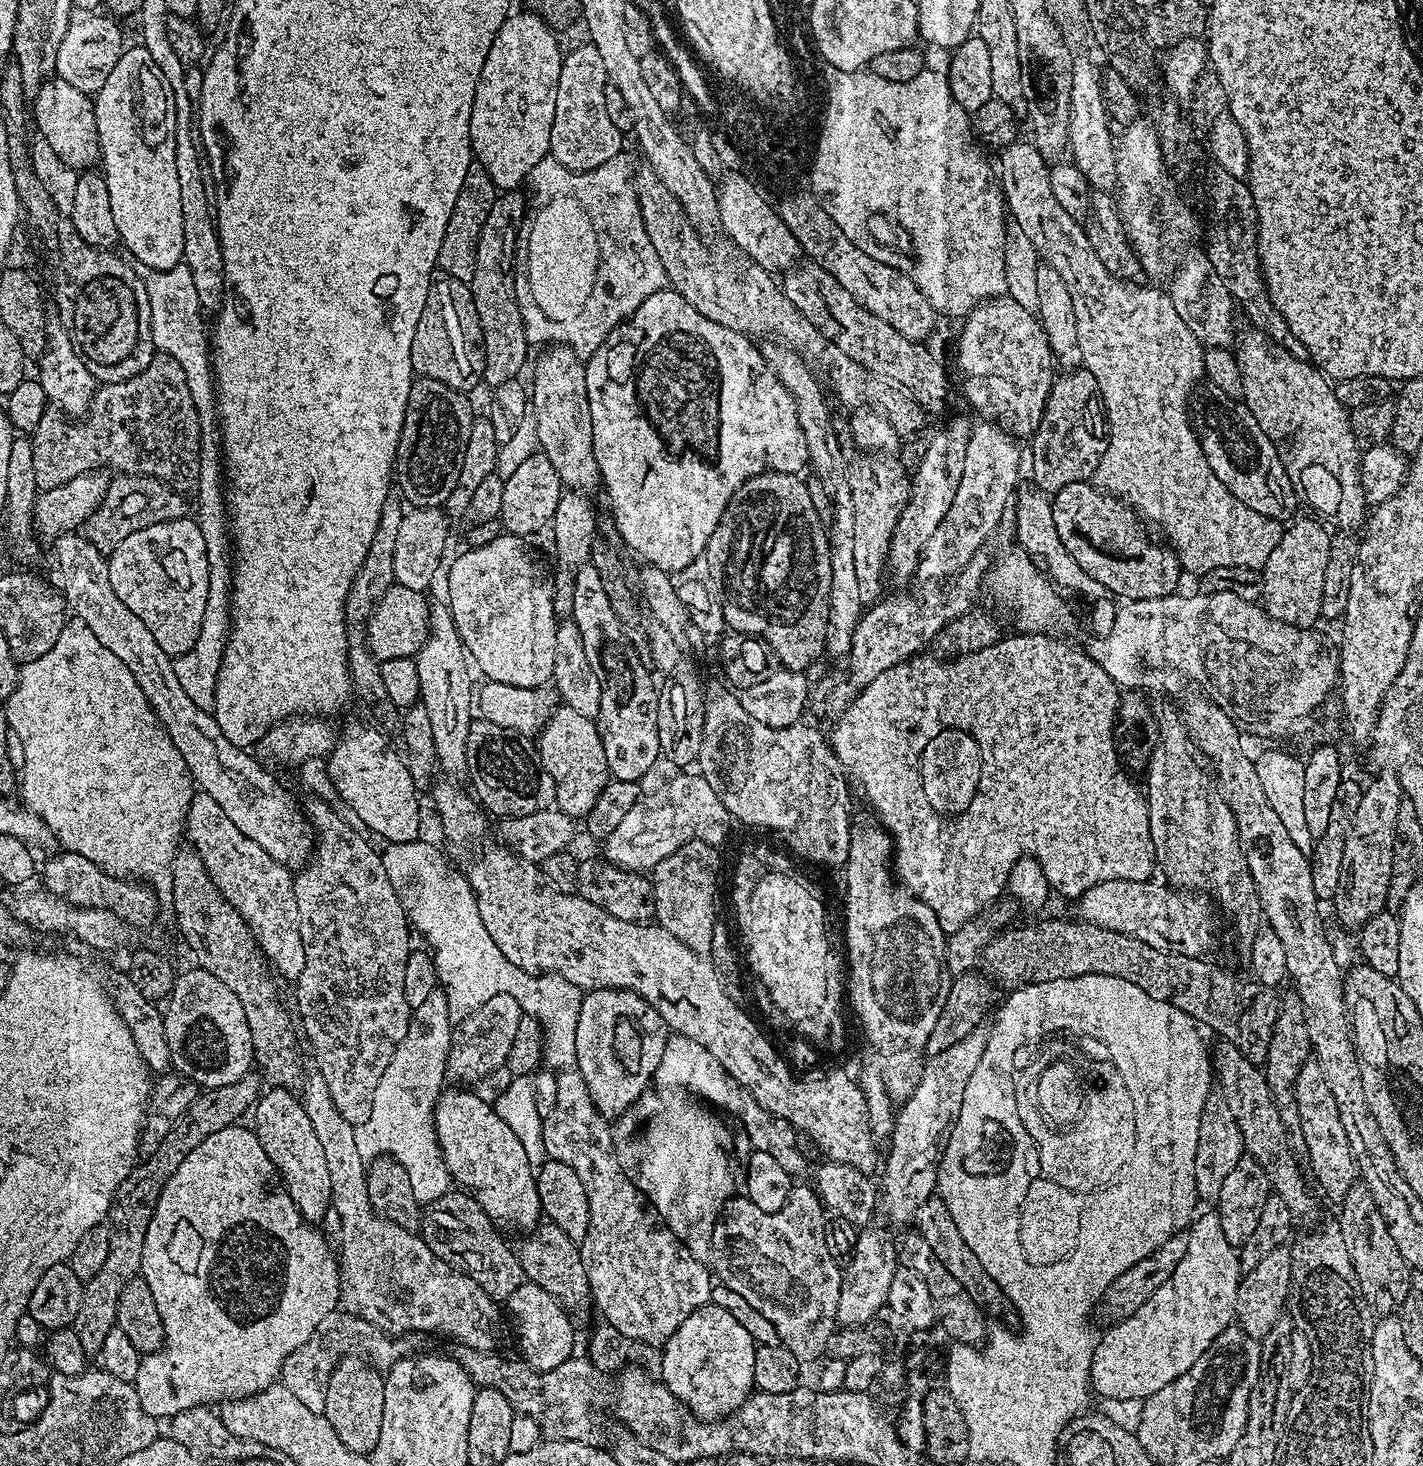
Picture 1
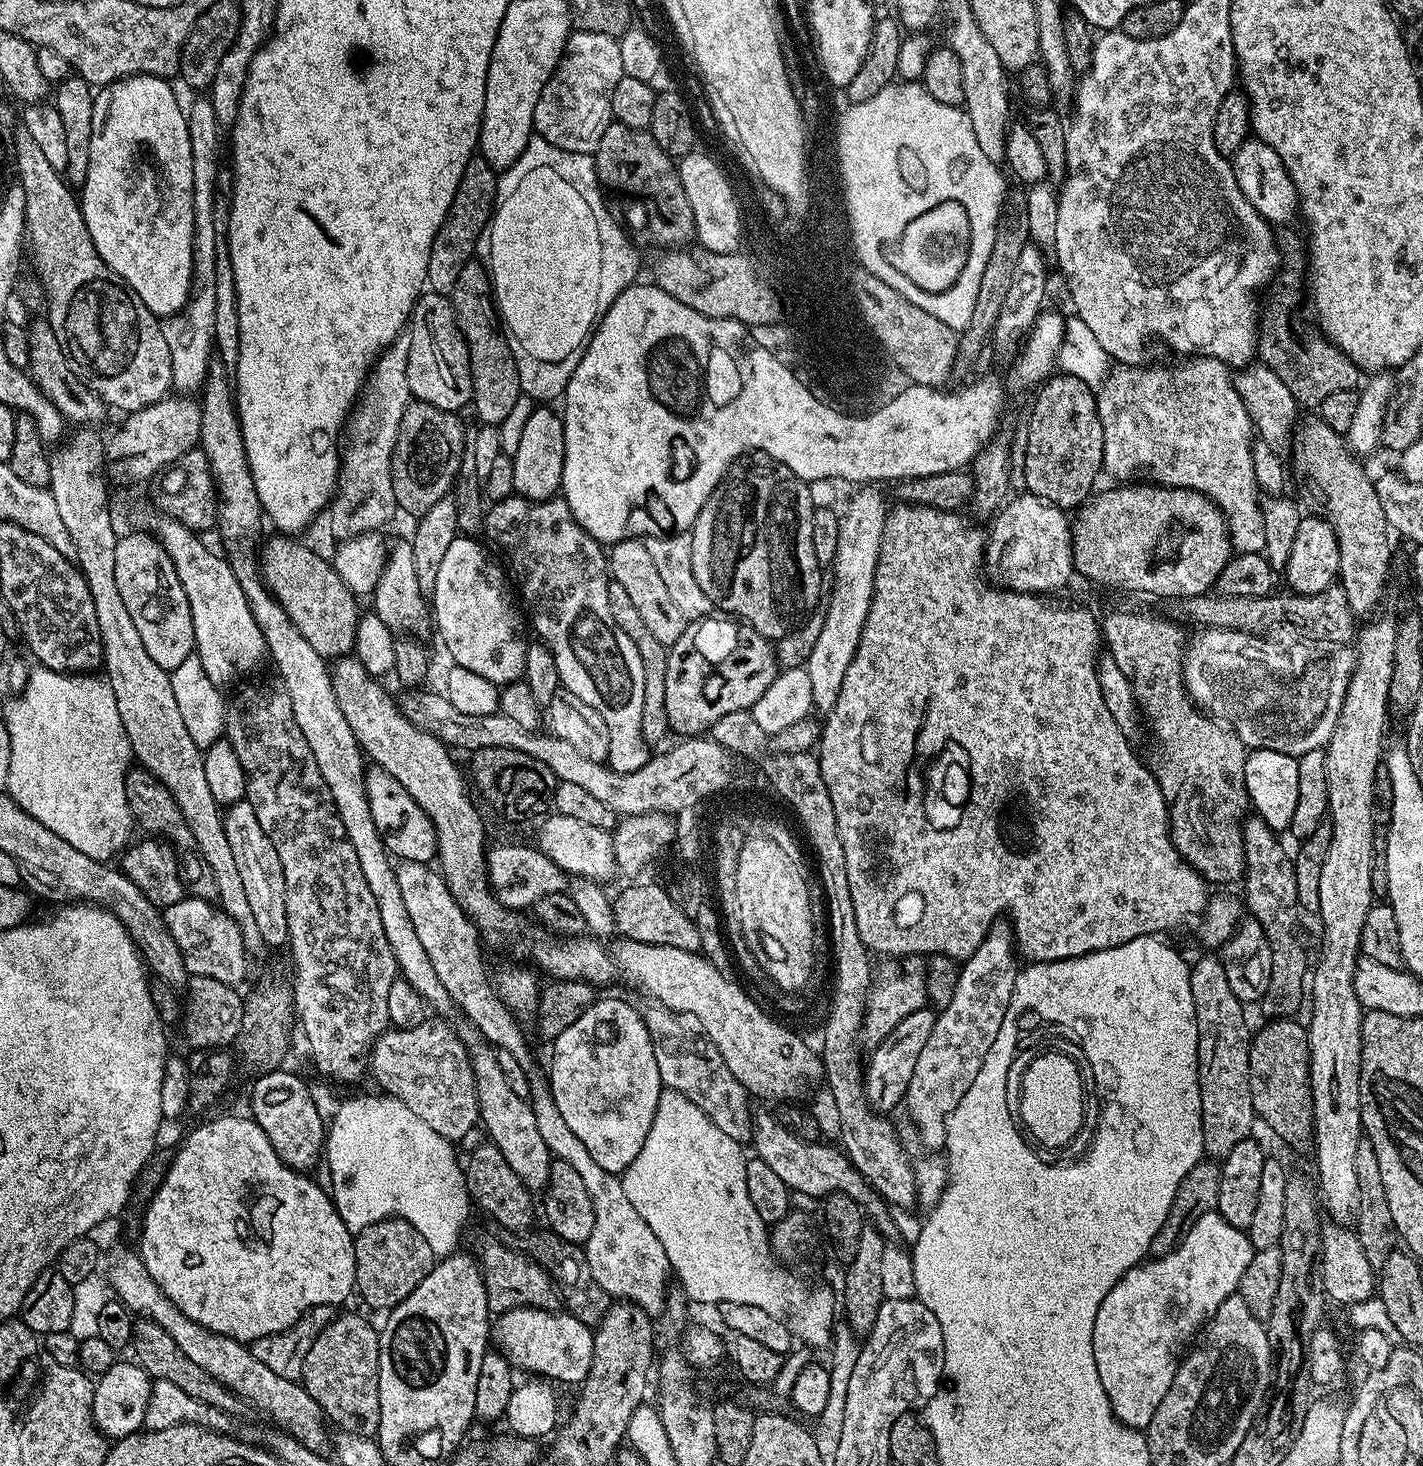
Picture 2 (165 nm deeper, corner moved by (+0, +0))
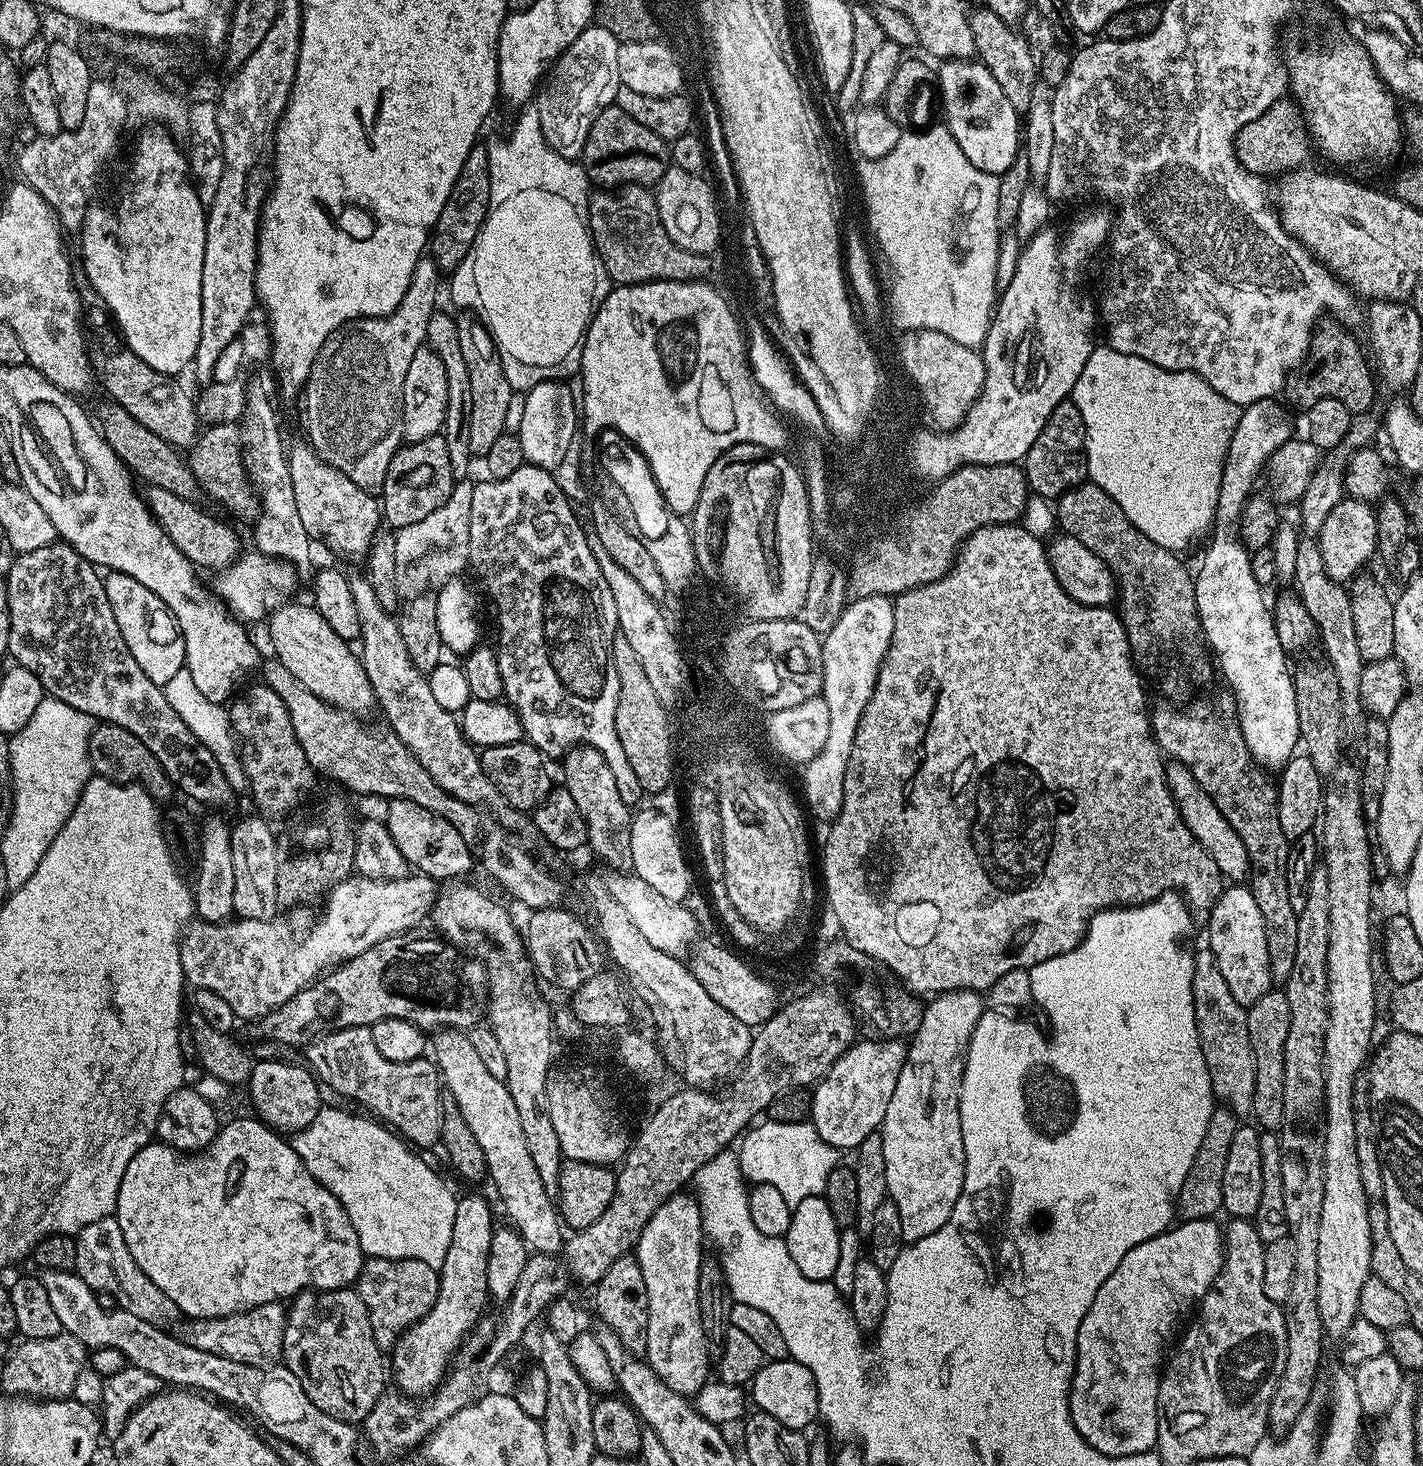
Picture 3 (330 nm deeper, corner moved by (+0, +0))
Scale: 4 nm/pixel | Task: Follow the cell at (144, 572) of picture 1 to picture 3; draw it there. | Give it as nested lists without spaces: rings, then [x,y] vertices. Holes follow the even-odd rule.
[[[108,574],[103,581],[104,593],[110,598],[114,618],[122,630],[122,638],[126,638],[126,646],[130,646],[130,654],[134,654],[134,662],[142,666],[142,674],[146,674],[150,682],[167,686],[170,678],[185,667],[183,635],[171,610],[158,594],[154,594],[154,590],[146,590],[138,578]]]

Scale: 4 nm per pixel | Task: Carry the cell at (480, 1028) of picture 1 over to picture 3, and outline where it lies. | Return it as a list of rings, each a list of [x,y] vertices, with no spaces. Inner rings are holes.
[[[368,1026],[338,1028],[329,1031],[327,1035],[321,1034],[307,1045],[306,1051],[308,1051],[307,1067],[314,1073],[317,1081],[323,1082],[325,1085],[328,1083],[338,1095],[345,1096],[348,1100],[357,1100],[362,1107],[369,1108],[369,1110],[364,1110],[371,1113],[375,1119],[395,1129],[409,1145],[420,1149],[432,1148],[435,1144],[437,1147],[441,1143],[440,1131],[444,1121],[445,1101],[440,1100],[442,1084],[434,1071],[431,1059],[421,1058],[398,1063],[388,1061],[374,1044],[374,1038],[371,1037],[371,1027]]]

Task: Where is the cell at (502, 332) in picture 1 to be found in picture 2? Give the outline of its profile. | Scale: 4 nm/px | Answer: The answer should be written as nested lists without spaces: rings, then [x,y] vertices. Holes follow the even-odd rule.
[[[473,258],[462,266],[458,282],[450,297],[456,313],[457,326],[464,336],[469,350],[469,368],[472,371],[471,407],[476,407],[476,416],[484,426],[498,426],[514,410],[514,402],[520,397],[518,366],[512,353],[509,337],[502,331],[502,321],[498,315],[496,297],[493,295],[492,277],[489,269]]]

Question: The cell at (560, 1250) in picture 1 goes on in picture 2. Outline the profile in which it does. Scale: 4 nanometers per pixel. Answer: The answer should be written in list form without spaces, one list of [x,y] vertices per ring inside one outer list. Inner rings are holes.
[[[483,1142],[468,1156],[468,1162],[463,1165],[465,1182],[468,1193],[474,1201],[475,1207],[481,1208],[492,1220],[497,1220],[502,1227],[508,1228],[509,1233],[523,1233],[533,1227],[532,1200],[533,1193],[529,1192],[526,1185],[510,1170],[506,1158],[502,1158],[502,1150],[491,1142]]]

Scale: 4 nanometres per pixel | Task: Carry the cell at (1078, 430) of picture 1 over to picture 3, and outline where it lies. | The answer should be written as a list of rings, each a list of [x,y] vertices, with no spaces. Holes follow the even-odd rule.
[[[1071,399],[1054,406],[1054,414],[1042,426],[1042,434],[1034,438],[1034,446],[1024,455],[1022,461],[1024,476],[1029,489],[1035,495],[1044,496],[1049,502],[1085,483],[1088,476],[1088,456],[1084,453],[1084,423],[1078,406]]]

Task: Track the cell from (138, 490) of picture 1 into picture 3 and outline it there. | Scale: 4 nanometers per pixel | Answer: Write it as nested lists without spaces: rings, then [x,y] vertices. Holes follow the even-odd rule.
[[[213,423],[205,428],[205,432],[203,429],[197,435],[196,443],[190,449],[192,473],[201,493],[205,497],[209,496],[214,503],[221,504],[230,515],[247,522],[254,521],[260,512],[260,502],[251,481],[248,480],[244,465],[244,446],[237,425]]]

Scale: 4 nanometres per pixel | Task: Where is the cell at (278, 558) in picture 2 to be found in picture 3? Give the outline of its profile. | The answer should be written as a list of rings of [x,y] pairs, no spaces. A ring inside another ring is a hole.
[[[149,487],[146,492],[146,503],[152,509],[158,523],[166,530],[170,542],[178,546],[178,550],[194,564],[197,569],[226,569],[238,559],[242,552],[240,540],[236,532],[228,524],[223,524],[216,516],[203,512],[199,503],[178,498],[178,494],[170,494],[170,490]]]

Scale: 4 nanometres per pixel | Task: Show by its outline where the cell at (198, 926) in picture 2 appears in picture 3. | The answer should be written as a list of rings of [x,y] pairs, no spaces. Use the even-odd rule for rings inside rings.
[[[423,873],[392,880],[368,879],[354,874],[328,890],[323,901],[324,910],[316,920],[311,909],[297,906],[268,920],[238,918],[222,924],[191,921],[180,940],[180,961],[185,981],[195,989],[210,990],[225,999],[237,1019],[255,1022],[284,1005],[322,973],[364,953],[383,938],[415,931],[415,927],[424,920],[426,922],[431,915],[439,889],[439,883]]]

